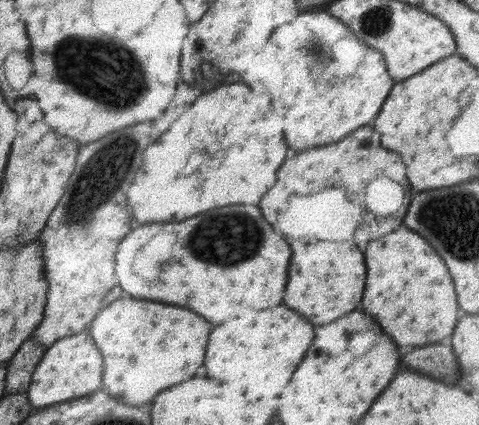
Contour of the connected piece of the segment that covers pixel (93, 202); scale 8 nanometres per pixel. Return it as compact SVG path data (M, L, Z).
M180 82L180 92L176 94L176 100L172 102L172 108L168 108L166 116L156 122L140 123L135 128L128 127L112 132L104 136L104 140L88 144L80 150L78 164L66 194L39 236L44 243L46 277L50 281L50 292L44 320L33 333L38 343L52 346L57 340L88 330L102 310L104 297L108 297L108 292L118 284L115 268L120 244L140 225L132 215L132 207L126 195L136 178L136 172L142 166L140 154L150 144L154 144L204 92L204 88Z

